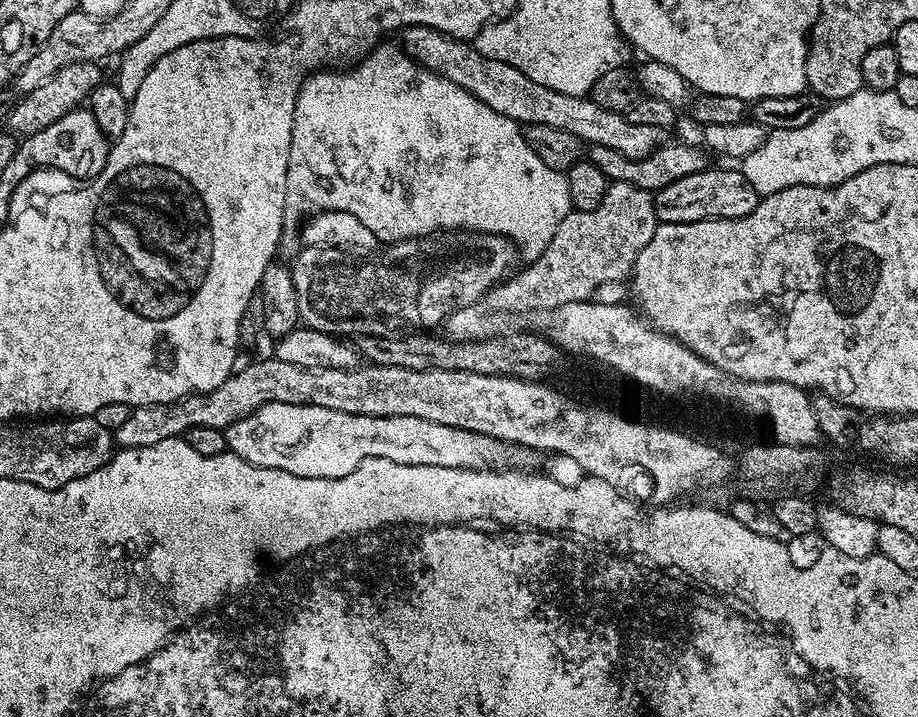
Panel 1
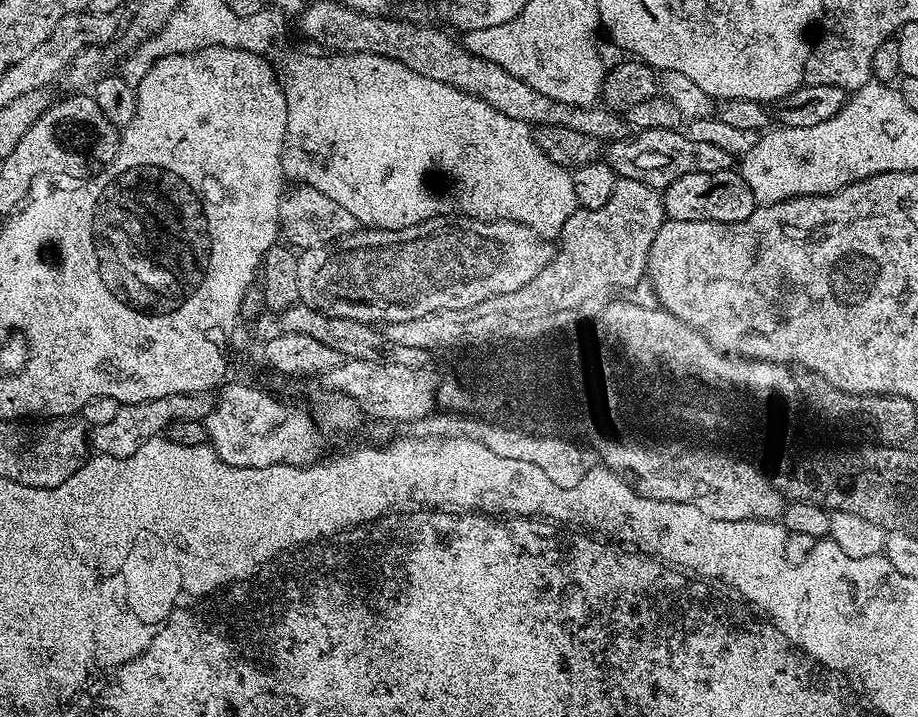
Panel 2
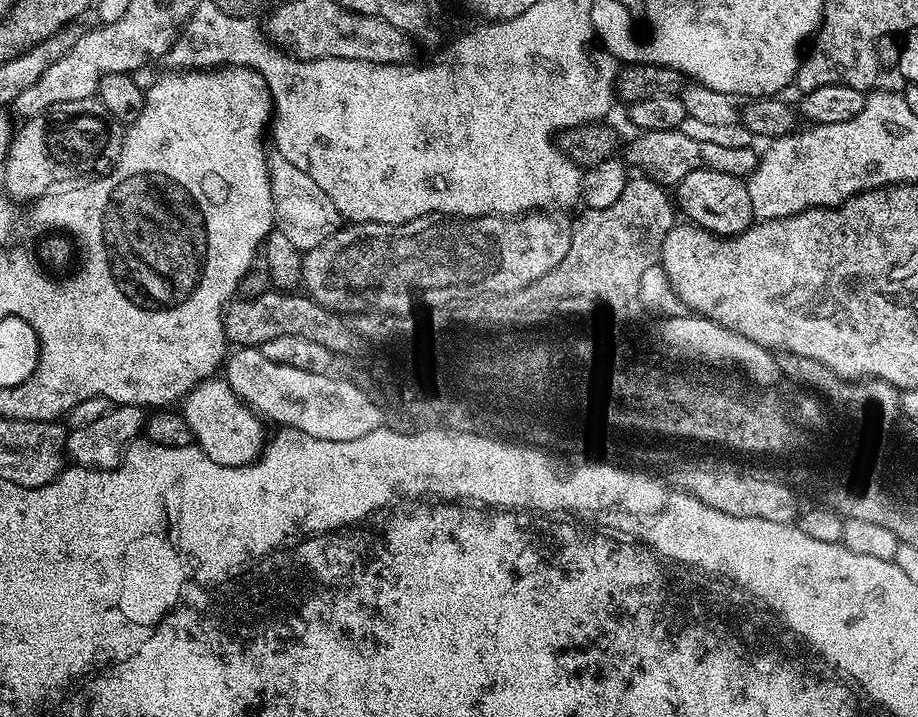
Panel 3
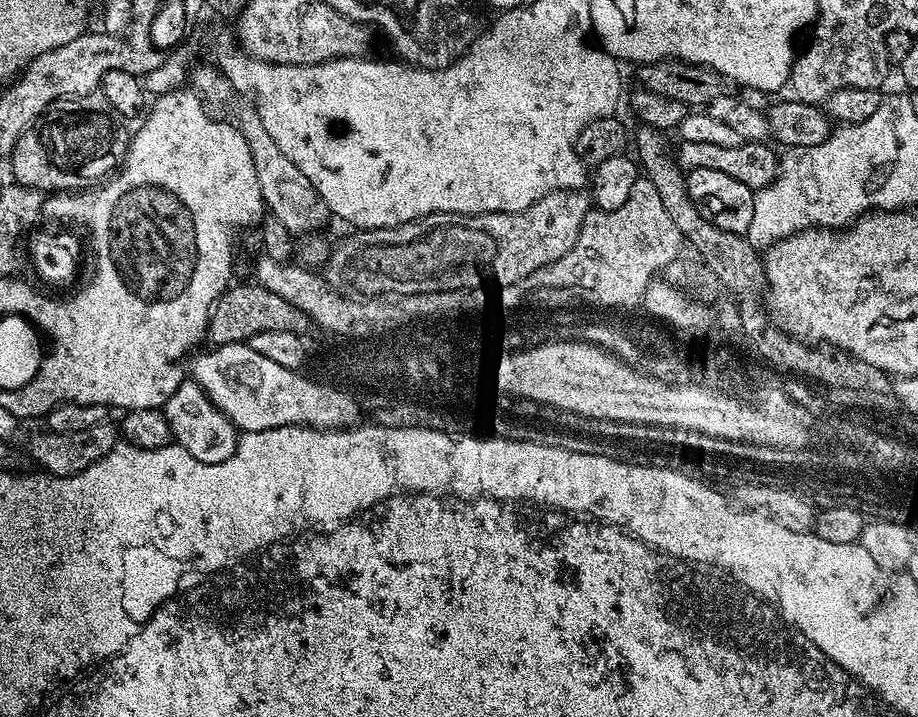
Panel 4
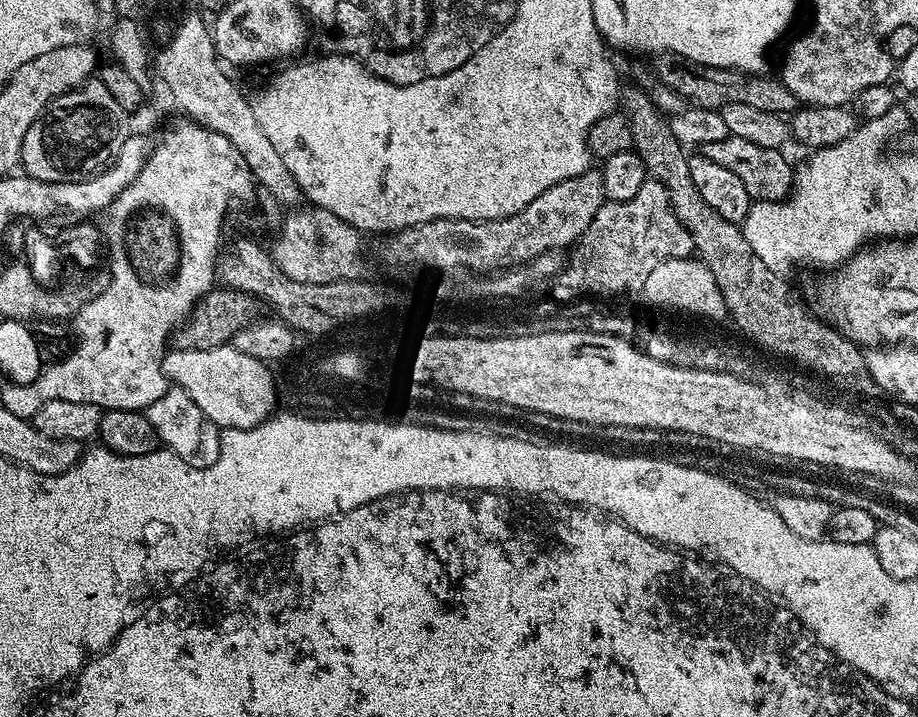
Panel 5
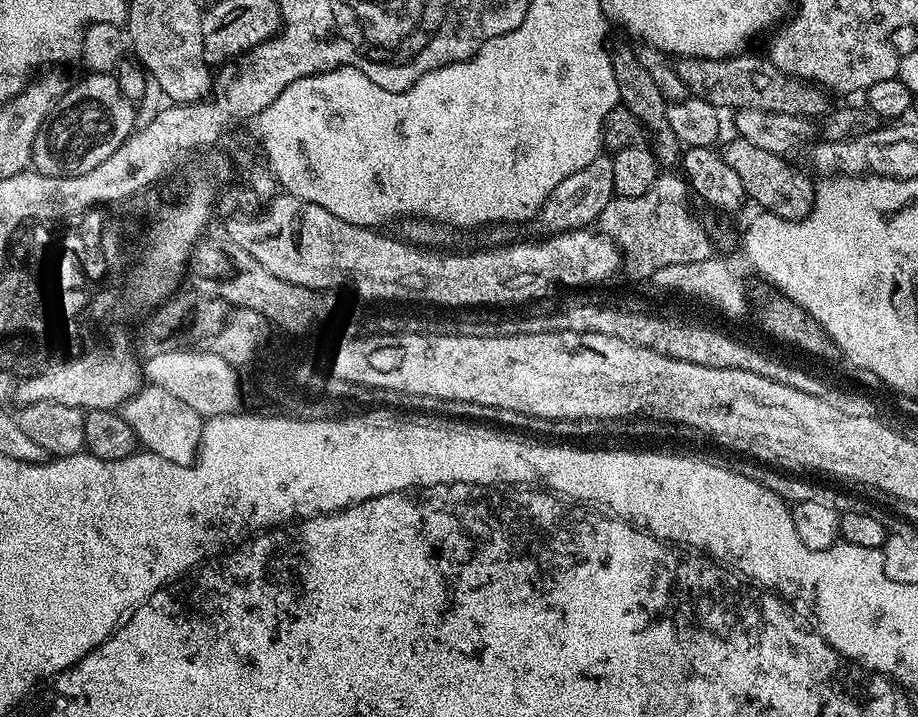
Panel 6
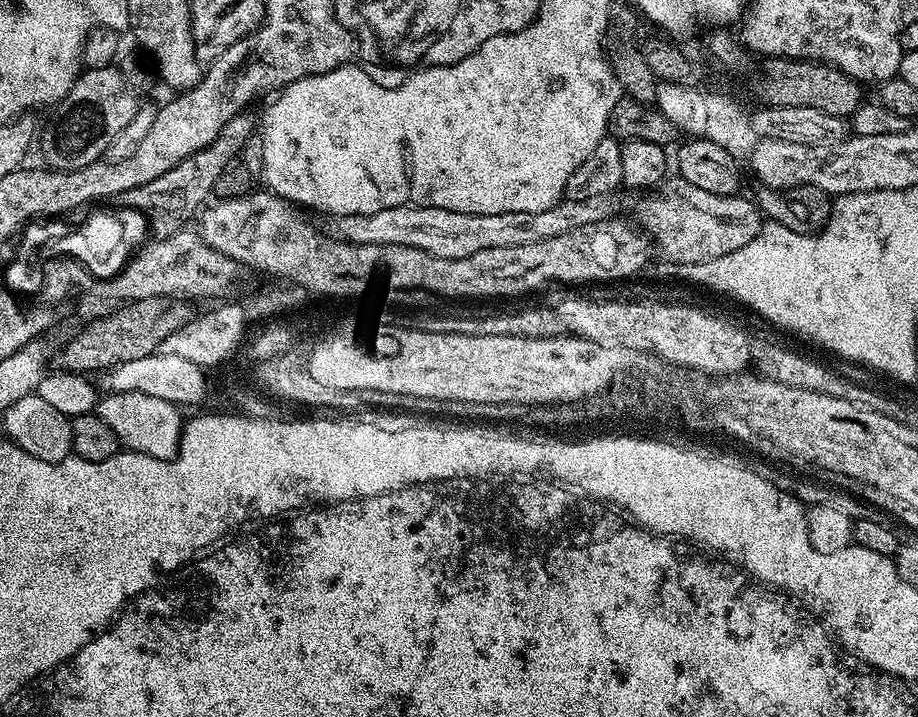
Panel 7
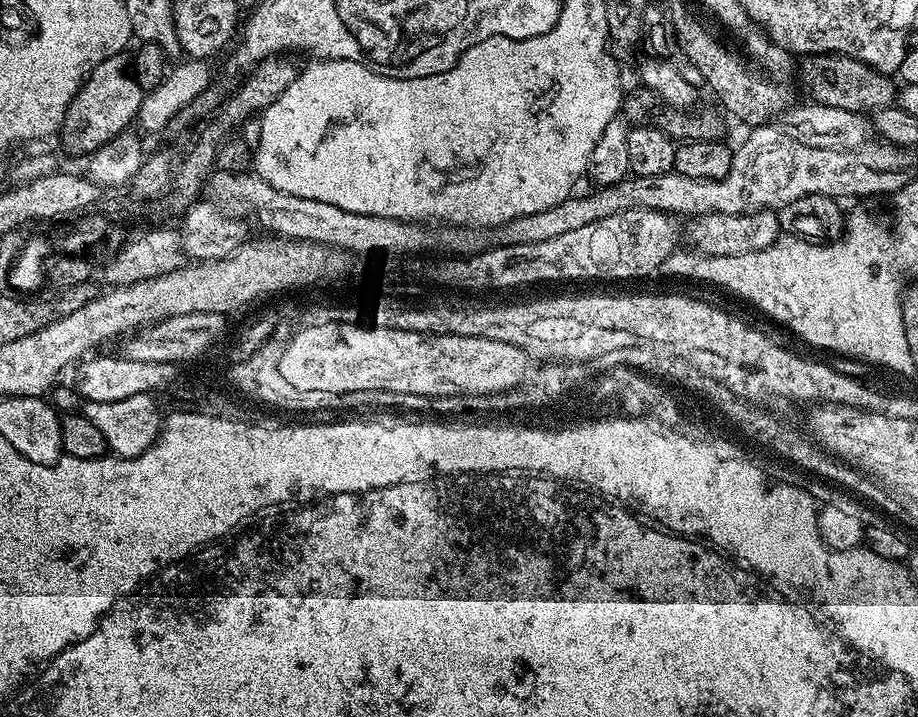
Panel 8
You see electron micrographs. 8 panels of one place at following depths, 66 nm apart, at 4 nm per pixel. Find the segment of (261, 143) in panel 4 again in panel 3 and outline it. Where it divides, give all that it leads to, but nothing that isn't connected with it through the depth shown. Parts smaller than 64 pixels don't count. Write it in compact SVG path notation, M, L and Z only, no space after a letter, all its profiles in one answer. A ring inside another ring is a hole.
M272 154L268 156L268 177L270 178L270 194L276 215L275 231L286 234L286 238L293 246L298 246L301 252L306 253L311 248L323 244L325 240L332 239L335 232L340 231L342 217L338 206L334 206L334 202L330 202L330 198L326 198L326 190L320 189L318 182L314 182L314 178L310 178L310 174L306 174L306 170L298 170L298 166L294 166L294 162L286 162L284 156Z

